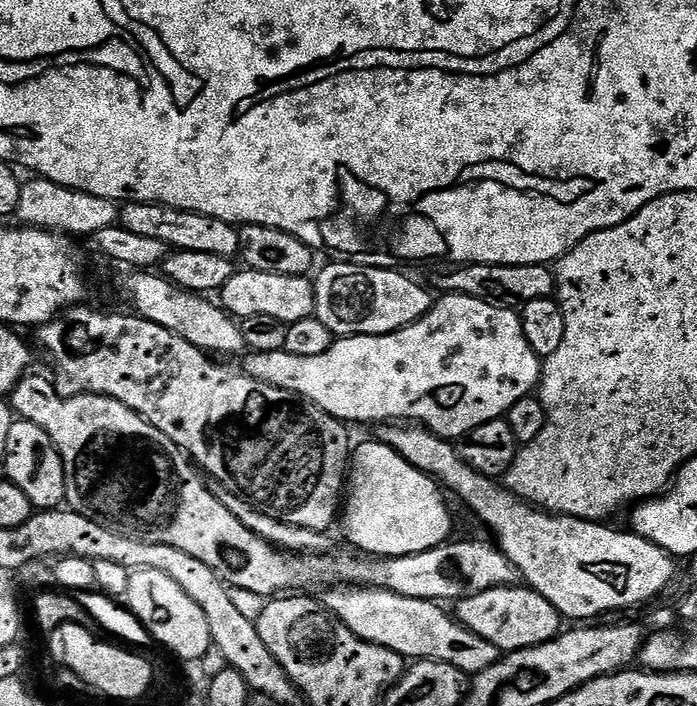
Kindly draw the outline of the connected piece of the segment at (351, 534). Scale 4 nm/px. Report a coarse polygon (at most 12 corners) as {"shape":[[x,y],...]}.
{"shape":[[369,438],[350,452],[344,536],[372,558],[449,543],[441,485]]}

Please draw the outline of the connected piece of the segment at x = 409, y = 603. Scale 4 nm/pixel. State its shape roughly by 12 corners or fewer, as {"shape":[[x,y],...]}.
{"shape":[[332,586],[322,603],[358,638],[465,674],[502,653],[434,600]]}

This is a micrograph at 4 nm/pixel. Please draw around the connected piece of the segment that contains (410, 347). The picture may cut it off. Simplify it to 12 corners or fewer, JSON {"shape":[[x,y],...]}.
{"shape":[[444,294],[417,324],[243,371],[349,425],[459,441],[533,395],[517,309]]}

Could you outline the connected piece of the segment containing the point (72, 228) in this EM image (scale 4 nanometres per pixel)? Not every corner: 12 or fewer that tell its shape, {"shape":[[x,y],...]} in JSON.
{"shape":[[25,179],[19,223],[95,237],[118,220],[115,200]]}

